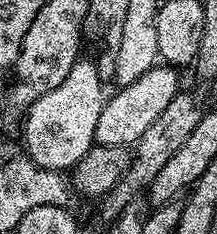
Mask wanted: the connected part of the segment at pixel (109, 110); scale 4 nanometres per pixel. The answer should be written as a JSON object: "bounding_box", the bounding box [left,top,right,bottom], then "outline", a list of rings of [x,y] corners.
{"bounding_box":[94,63,180,146],"outline":[[[159,63],[149,69],[140,79],[131,85],[121,86],[114,98],[112,96],[105,102],[103,110],[100,111],[99,122],[96,123],[94,140],[100,145],[124,145],[133,146],[134,142],[152,127],[152,123],[163,112],[168,103],[180,92],[178,85],[177,68],[165,63]]]}

